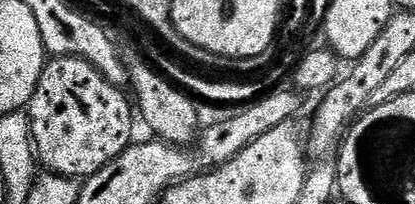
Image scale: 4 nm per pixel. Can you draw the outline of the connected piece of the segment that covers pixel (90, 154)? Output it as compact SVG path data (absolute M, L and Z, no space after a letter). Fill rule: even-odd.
M68 56L50 57L39 76L35 96L27 107L33 129L33 145L40 165L64 178L84 180L98 174L107 163L119 157L133 142L132 128L135 125L135 106L125 92L122 87L110 84L87 60Z

